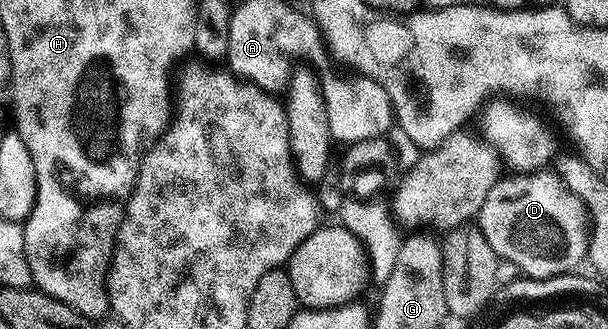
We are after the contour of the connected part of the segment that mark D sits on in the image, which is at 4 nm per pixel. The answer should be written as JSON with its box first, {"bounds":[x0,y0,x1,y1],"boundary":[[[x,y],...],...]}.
{"bounds":[477,172,587,278],"boundary":[[[515,172],[500,177],[489,196],[485,196],[485,204],[481,204],[477,225],[496,256],[513,261],[529,278],[566,274],[587,258],[587,207],[554,172]]]}

